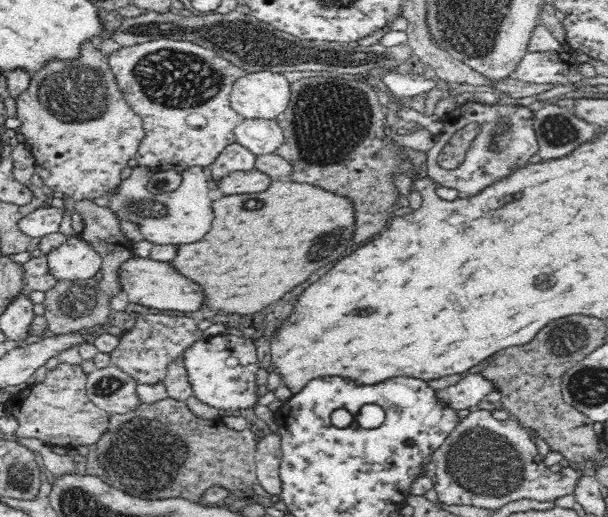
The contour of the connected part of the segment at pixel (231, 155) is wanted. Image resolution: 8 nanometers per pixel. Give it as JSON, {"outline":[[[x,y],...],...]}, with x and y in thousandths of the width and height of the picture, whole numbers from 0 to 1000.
{"outline":[[[391,273],[375,279],[347,317],[350,352],[349,360],[372,337],[401,333],[419,327],[421,296]]]}

